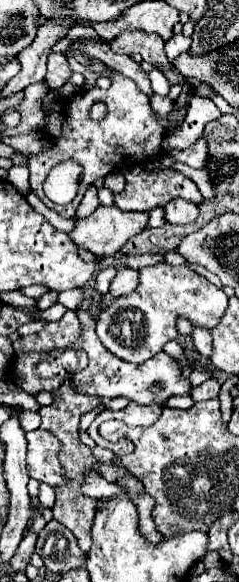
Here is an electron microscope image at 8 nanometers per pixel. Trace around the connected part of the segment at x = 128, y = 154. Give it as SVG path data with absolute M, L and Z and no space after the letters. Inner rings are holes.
M89 58L89 72L93 74L109 74L111 78L111 86L107 90L99 90L97 86L89 88L89 92L79 94L79 96L69 96L69 98L61 98L55 100L55 104L51 106L51 110L47 112L47 134L51 136L51 148L45 150L39 156L27 156L29 158L29 172L31 172L31 190L39 194L39 198L55 212L59 212L63 218L73 218L73 214L77 212L77 206L87 190L87 186L91 186L97 178L107 176L109 172L115 170L117 166L129 166L129 164L141 164L141 162L151 162L157 156L173 156L177 162L185 162L191 168L205 168L207 166L207 144L203 138L197 140L197 144L193 144L189 150L183 152L165 152L163 150L163 138L170 135L179 128L186 114L185 108L179 108L173 103L173 110L163 120L155 120L153 112L151 112L151 104L149 100L141 100L147 96L141 96L137 86L121 76L119 72L113 72L109 66L103 66L103 62L97 62L97 58ZM93 102L105 102L109 108L109 114L105 120L101 122L93 122L89 118L89 108ZM65 160L75 160L81 164L83 172L79 178L79 192L73 198L73 202L59 206L55 202L51 202L45 192L43 192L43 182L49 176L49 172Z

